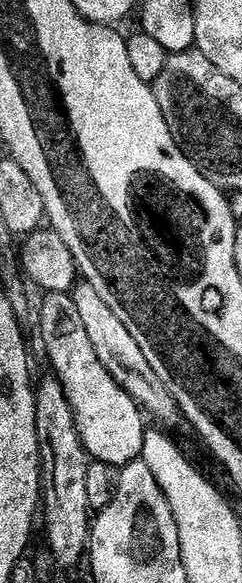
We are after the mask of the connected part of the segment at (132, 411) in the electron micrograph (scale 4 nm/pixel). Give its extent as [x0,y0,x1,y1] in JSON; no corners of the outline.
[38,293,146,468]

